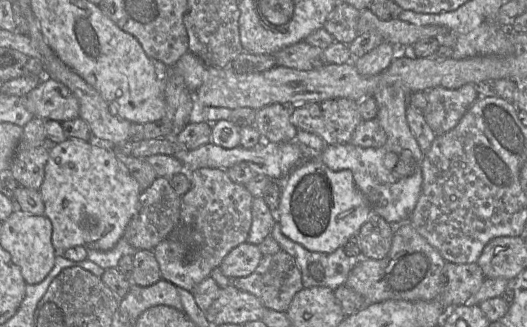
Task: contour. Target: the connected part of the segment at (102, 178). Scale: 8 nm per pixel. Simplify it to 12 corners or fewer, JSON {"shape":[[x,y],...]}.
{"shape":[[67,138],[39,192],[56,254],[112,249],[142,189],[111,146]]}

